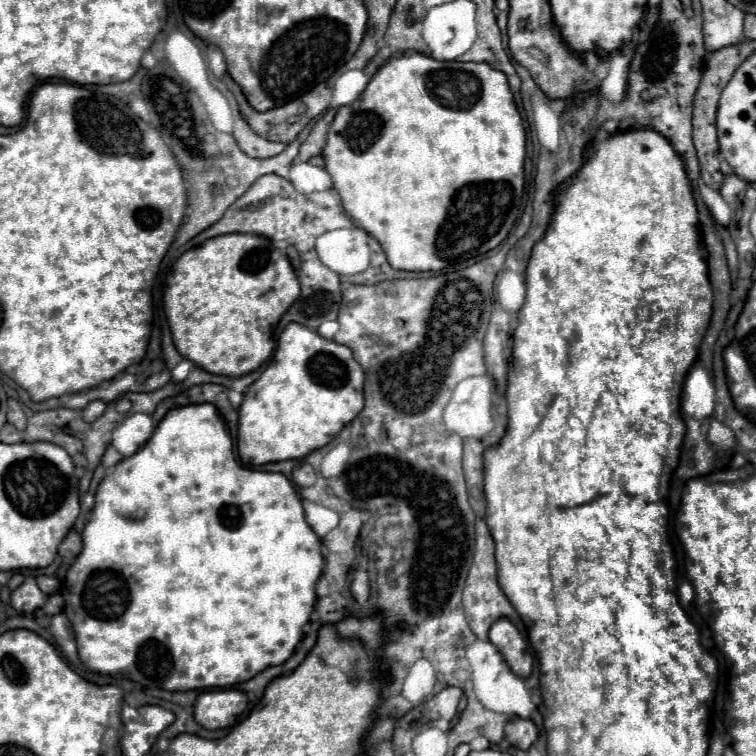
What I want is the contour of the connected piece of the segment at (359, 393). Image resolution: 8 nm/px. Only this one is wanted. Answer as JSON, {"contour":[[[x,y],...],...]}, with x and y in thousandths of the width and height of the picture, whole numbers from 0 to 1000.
{"contour":[[[380,429],[380,434],[369,442],[361,476],[329,511],[321,534],[316,537],[313,598],[319,611],[327,616],[345,616],[353,611],[398,608],[414,595],[435,587],[451,566],[480,542],[480,500],[480,489],[462,460],[443,450],[425,447],[417,437],[398,429]]]}

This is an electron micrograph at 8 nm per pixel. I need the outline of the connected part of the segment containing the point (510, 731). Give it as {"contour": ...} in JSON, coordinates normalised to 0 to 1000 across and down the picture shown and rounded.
{"contour":[[[676,950],[668,958],[668,976],[687,992],[700,992],[700,987],[710,979],[710,963],[702,952]]]}

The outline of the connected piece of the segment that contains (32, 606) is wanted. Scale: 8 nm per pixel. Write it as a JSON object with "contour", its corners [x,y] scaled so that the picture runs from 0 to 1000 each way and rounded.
{"contour":[[[36,765],[22,780],[15,786],[15,802],[28,812],[41,812],[49,804],[57,804],[62,796],[62,786],[57,786],[46,770],[46,765]]]}

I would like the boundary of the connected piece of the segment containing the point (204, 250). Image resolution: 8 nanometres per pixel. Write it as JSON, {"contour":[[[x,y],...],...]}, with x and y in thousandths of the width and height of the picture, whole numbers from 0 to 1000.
{"contour":[[[295,310],[276,315],[269,325],[247,331],[226,354],[216,389],[218,418],[234,466],[279,495],[321,497],[340,489],[361,468],[361,431],[393,397],[393,365],[374,333],[348,312]]]}

